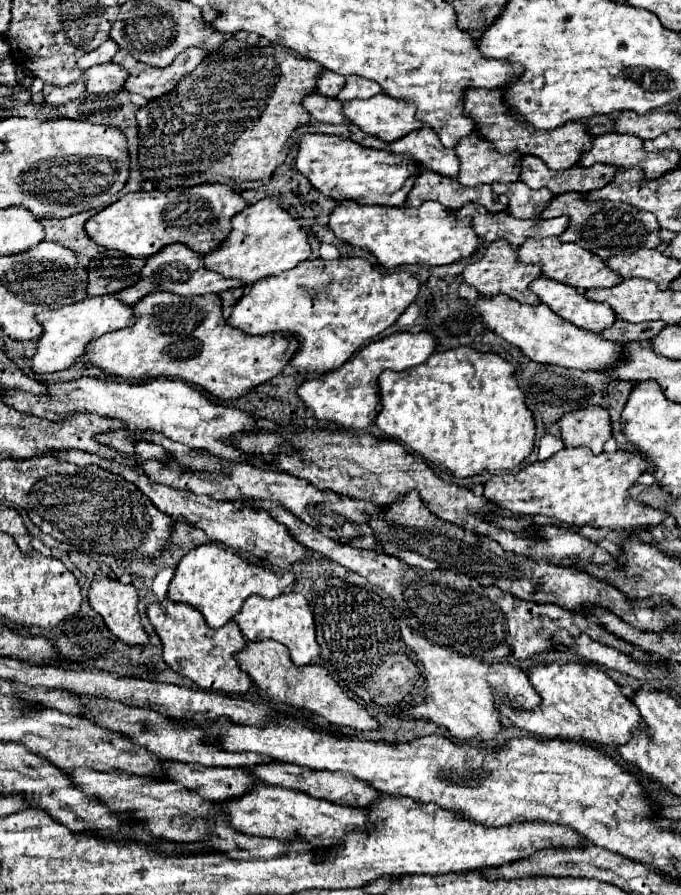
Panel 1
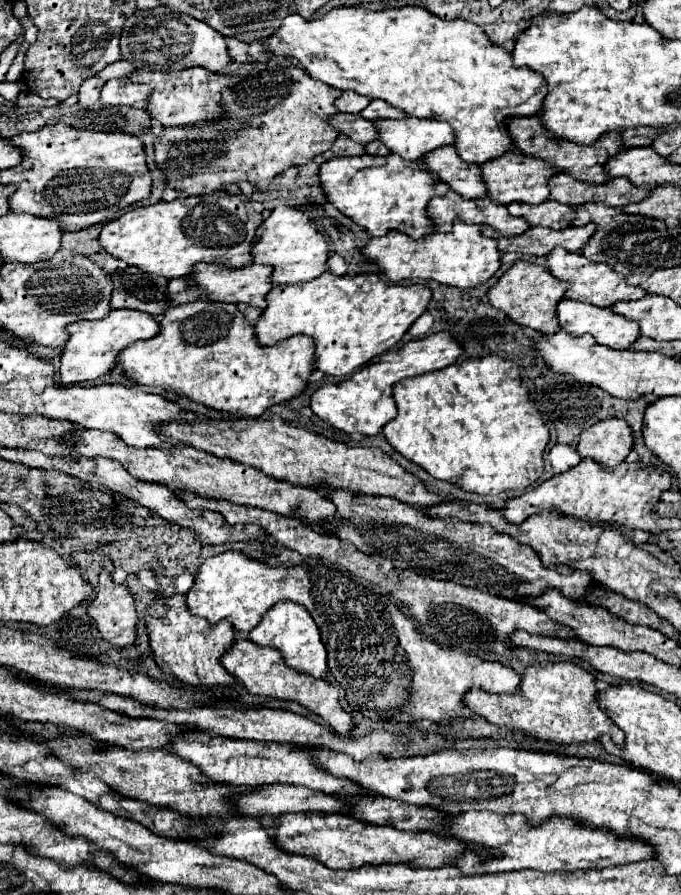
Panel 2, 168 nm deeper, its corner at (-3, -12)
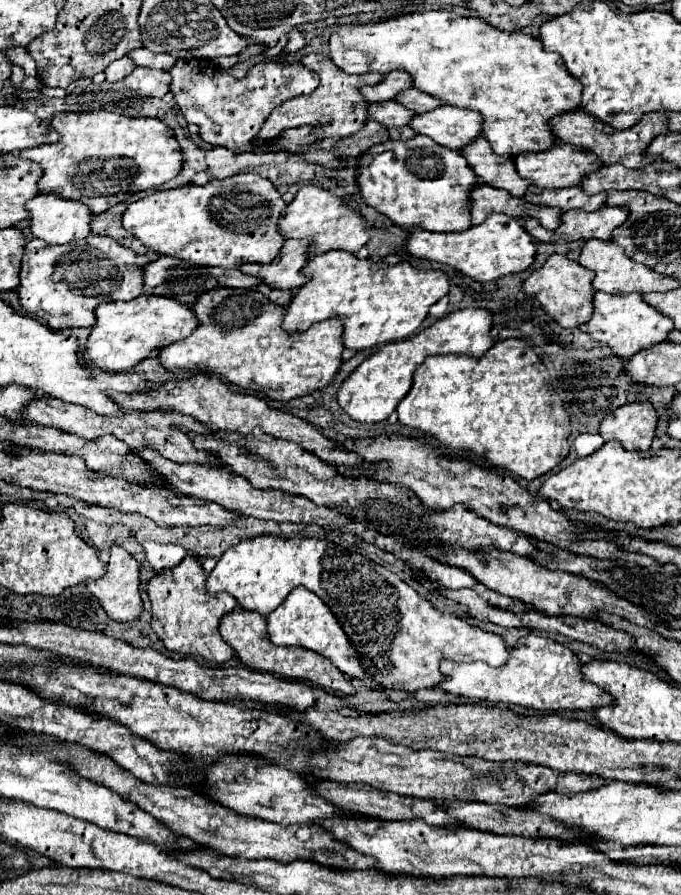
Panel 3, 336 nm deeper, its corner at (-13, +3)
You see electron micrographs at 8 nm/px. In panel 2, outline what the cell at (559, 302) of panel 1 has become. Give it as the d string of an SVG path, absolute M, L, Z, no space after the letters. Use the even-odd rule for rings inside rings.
M561 300L557 306L561 328L571 336L591 334L597 344L613 350L627 350L639 338L639 326L609 308L595 308L593 304Z

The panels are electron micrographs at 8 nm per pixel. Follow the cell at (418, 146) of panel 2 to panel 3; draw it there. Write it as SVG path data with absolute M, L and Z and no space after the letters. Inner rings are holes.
M439 105L433 111L415 115L409 121L409 127L447 149L461 149L481 135L481 115L453 105Z

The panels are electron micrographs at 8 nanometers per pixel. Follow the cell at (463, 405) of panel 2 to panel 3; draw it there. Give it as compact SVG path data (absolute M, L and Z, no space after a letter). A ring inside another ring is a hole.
M503 339L503 341L497 341L487 353L483 353L481 357L469 357L469 355L443 355L443 357L427 357L415 371L413 375L413 385L411 385L411 391L405 395L405 399L399 403L397 407L397 415L399 415L399 423L405 425L405 427L411 427L411 429L419 429L427 435L431 435L433 439L437 439L437 443L443 447L443 449L449 449L449 451L457 451L457 453L465 453L465 455L471 455L471 457L481 457L483 461L487 461L491 467L497 467L497 469L505 469L517 477L523 477L527 481L535 479L535 477L541 477L545 475L547 471L551 471L555 465L561 463L561 459L569 453L569 443L567 443L567 437L571 433L571 425L569 425L569 415L565 413L563 407L563 401L555 393L552 385L549 385L551 377L545 369L545 365L541 363L541 359L537 357L537 353L531 349L531 345L525 341L525 339Z

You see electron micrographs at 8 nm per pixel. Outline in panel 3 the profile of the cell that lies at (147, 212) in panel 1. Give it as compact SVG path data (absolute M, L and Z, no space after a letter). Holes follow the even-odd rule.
M245 173L223 181L211 179L207 185L189 183L169 191L155 191L127 207L123 227L159 255L173 255L193 265L231 269L241 263L269 263L277 257L285 241L277 233L277 221L285 205L269 179Z

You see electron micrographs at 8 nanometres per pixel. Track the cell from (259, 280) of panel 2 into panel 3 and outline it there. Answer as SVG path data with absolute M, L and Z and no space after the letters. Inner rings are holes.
M285 241L281 253L271 263L243 263L241 271L261 279L269 287L297 291L307 281L307 277L301 275L305 263L305 241Z

